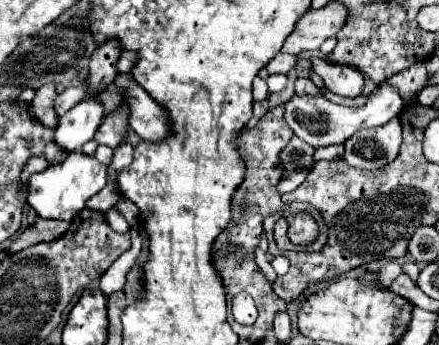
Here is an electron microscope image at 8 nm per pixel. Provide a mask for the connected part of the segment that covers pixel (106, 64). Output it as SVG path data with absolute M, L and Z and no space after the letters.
M110 40L102 46L98 46L90 58L90 66L88 66L88 88L92 88L94 94L88 96L98 96L118 74L116 70L116 62L120 56L120 48L116 40Z

